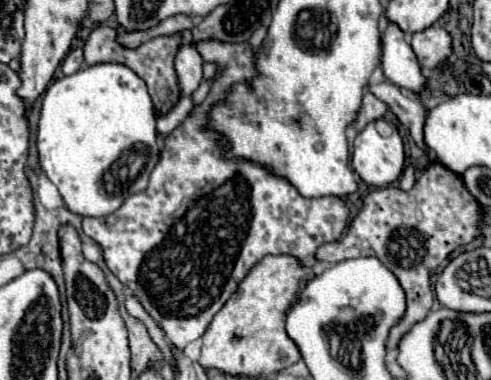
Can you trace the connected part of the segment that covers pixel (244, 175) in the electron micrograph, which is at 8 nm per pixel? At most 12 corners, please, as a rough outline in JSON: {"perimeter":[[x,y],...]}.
{"perimeter":[[196,42],[222,70],[164,136],[148,188],[82,230],[180,350],[266,254],[342,236],[204,132],[256,76],[248,42]]}

